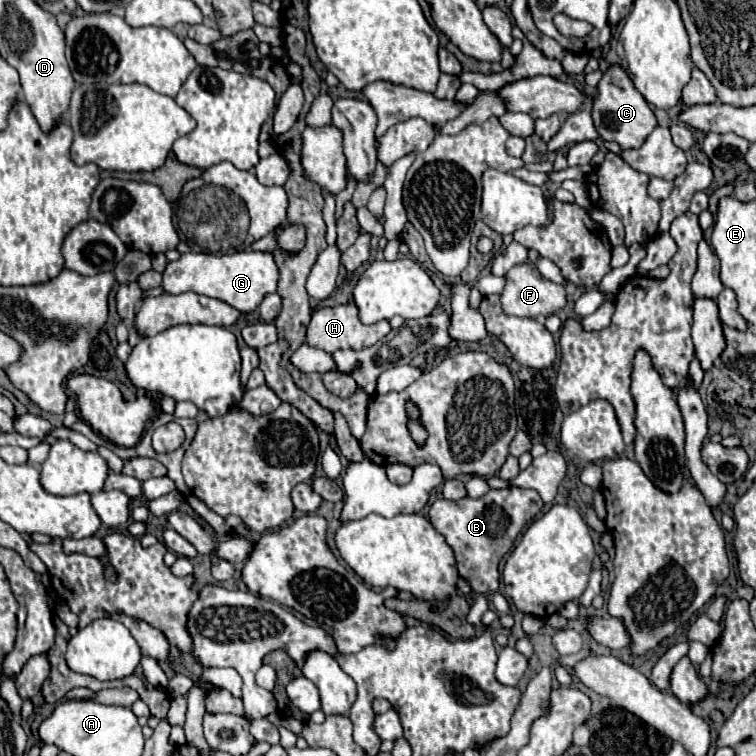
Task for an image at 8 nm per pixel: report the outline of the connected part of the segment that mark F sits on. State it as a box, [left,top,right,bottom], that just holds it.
[502,261,566,317]

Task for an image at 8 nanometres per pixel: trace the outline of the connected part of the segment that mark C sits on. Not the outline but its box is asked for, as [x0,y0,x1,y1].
[592,65,656,149]

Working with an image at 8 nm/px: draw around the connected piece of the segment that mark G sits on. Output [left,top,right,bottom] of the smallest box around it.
[162,251,280,313]

